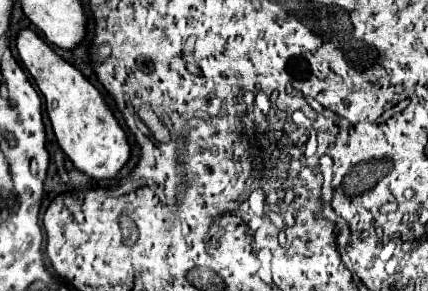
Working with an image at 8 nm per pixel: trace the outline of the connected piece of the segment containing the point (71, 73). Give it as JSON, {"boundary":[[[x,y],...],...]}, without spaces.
{"boundary":[[[23,29],[19,33],[17,51],[23,65],[27,67],[27,71],[31,73],[39,91],[45,97],[45,109],[57,135],[57,141],[65,155],[73,161],[75,169],[95,181],[113,179],[131,159],[131,145],[125,129],[117,123],[103,95],[81,75],[81,71],[63,61],[31,29]]]}

